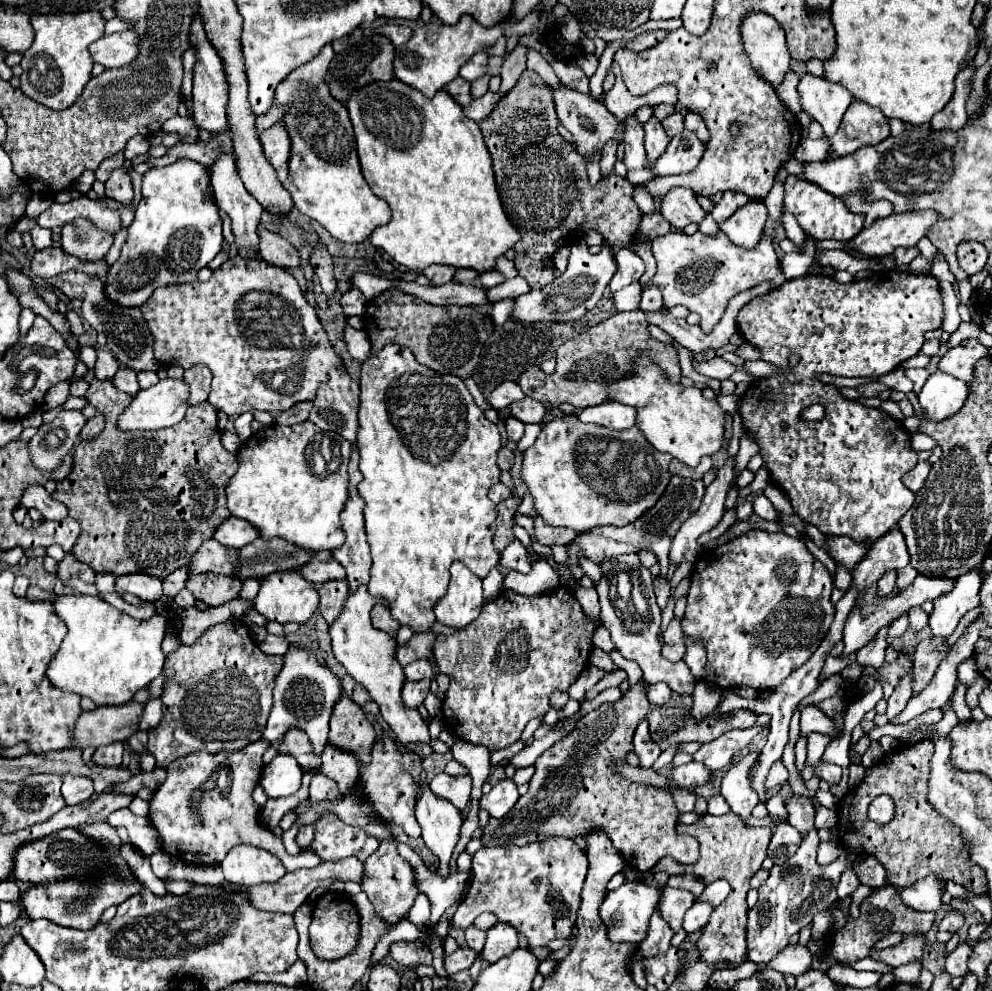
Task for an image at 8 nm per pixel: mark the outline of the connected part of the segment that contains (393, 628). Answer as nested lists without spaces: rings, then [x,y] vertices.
[[[379,603],[371,609],[371,621],[373,621],[373,627],[375,627],[375,629],[385,631],[385,633],[389,633],[391,637],[395,637],[397,631],[399,631],[399,623],[395,623],[395,619],[391,619],[389,611],[387,611],[383,605],[379,605]]]

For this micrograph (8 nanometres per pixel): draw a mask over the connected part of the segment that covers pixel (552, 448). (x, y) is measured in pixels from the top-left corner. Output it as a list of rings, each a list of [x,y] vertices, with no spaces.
[[[563,415],[545,423],[537,441],[523,453],[521,479],[533,497],[537,515],[541,515],[545,523],[583,533],[597,525],[627,525],[631,519],[637,519],[643,511],[653,507],[671,479],[667,471],[669,461],[671,455],[655,451],[637,427],[619,433],[617,429],[607,429],[595,423],[581,423],[577,415]]]

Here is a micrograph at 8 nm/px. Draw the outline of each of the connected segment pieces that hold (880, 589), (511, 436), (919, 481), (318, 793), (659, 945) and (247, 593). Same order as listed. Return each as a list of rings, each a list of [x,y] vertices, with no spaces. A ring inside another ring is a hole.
[[[887,571],[877,583],[877,595],[889,595],[895,587],[895,579],[897,579],[897,571]]]
[[[507,417],[505,423],[507,423],[507,439],[517,443],[523,437],[523,423],[515,417]]]
[[[927,461],[917,463],[917,465],[903,477],[903,483],[905,483],[913,493],[917,493],[917,491],[923,487],[923,483],[925,483],[925,479],[927,479],[927,475],[929,475],[929,469],[931,469],[931,465],[929,465]]]
[[[313,773],[311,785],[309,785],[309,797],[313,801],[327,801],[327,799],[337,799],[341,793],[337,789],[337,783],[323,773]]]
[[[653,913],[647,937],[639,945],[639,951],[643,957],[655,957],[667,953],[667,949],[671,947],[671,939],[673,939],[673,929],[667,925],[667,921],[661,919],[659,913]]]
[[[249,578],[243,582],[243,587],[241,593],[239,594],[239,599],[249,599],[253,600],[260,589],[260,581],[256,578]]]

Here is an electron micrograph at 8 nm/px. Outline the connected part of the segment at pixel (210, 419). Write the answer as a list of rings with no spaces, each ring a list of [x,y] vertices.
[[[93,379],[85,399],[105,413],[105,429],[89,441],[81,441],[75,447],[75,467],[71,475],[57,483],[53,499],[59,499],[69,507],[69,515],[81,523],[81,535],[76,540],[71,555],[91,565],[97,573],[147,573],[165,577],[167,573],[187,567],[191,551],[199,547],[203,539],[209,539],[215,527],[229,517],[225,487],[237,471],[237,457],[221,445],[221,433],[217,429],[217,409],[209,401],[187,409],[187,415],[175,425],[159,431],[131,431],[123,433],[115,427],[115,419],[129,407],[131,397],[115,389],[111,379]]]

